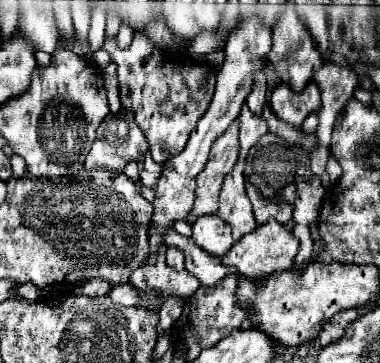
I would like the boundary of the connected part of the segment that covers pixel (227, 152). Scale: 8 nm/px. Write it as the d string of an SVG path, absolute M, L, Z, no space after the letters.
M239 117L211 145L209 161L205 169L197 175L197 199L193 205L193 215L189 215L187 219L189 223L193 223L195 217L217 211L223 179L237 163L237 157L239 157Z

